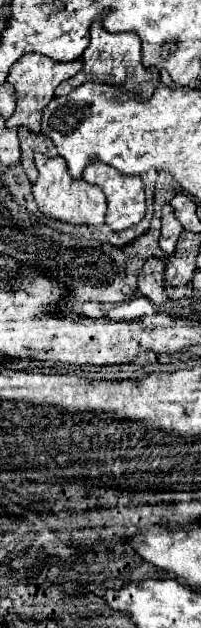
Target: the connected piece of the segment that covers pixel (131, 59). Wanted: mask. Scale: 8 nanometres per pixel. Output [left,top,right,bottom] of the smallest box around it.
[55,19,159,99]

